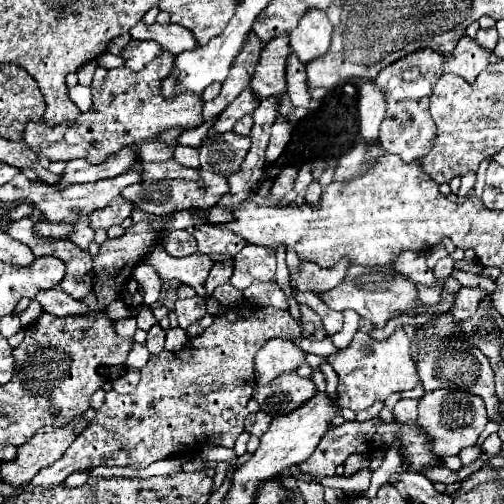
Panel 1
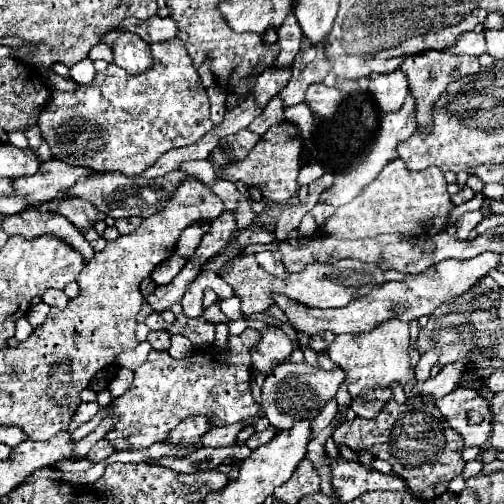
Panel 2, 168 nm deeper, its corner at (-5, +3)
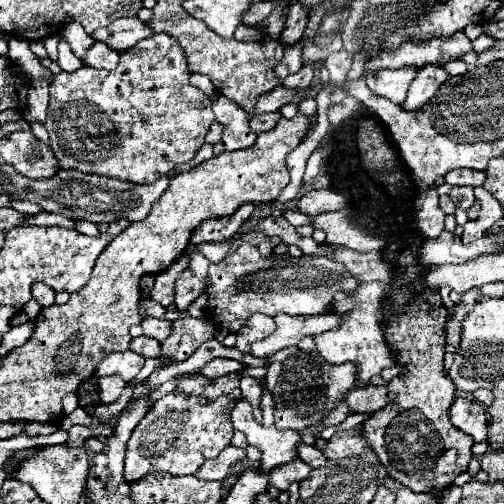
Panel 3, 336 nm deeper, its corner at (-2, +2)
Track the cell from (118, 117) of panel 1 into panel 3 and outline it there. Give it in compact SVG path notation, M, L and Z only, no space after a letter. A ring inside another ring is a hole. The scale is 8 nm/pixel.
M151 34L129 48L115 70L83 66L75 72L61 70L53 74L45 126L49 130L49 146L57 160L61 160L61 168L129 180L133 184L153 184L177 164L193 160L197 150L205 144L213 122L211 98L189 84L185 52L181 52L177 40L165 34Z

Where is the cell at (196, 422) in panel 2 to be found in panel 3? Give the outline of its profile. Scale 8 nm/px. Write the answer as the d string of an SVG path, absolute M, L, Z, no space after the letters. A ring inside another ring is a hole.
M183 392L159 398L129 438L125 482L137 482L153 472L169 472L179 476L195 474L205 460L217 458L219 452L231 444L231 412L235 404L237 402L229 396L219 396L215 402L207 402L203 396Z

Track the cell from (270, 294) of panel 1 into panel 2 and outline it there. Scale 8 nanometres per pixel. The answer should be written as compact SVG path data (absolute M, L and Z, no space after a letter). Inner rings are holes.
M490 251L480 253L472 259L446 259L436 265L438 277L426 277L420 273L402 283L390 281L390 283L376 287L376 291L372 291L372 295L368 295L364 299L354 299L352 303L348 303L342 309L314 309L308 305L300 305L298 301L288 299L286 295L280 295L280 293L274 293L272 297L274 297L274 303L292 321L292 325L310 337L318 331L332 331L336 335L364 333L364 331L372 331L372 327L378 327L380 323L384 323L392 317L412 321L412 319L418 319L424 315L432 315L440 305L444 305L444 303L452 301L454 297L462 295L464 291L468 291L480 277L484 277L496 265L498 265L498 253L490 253Z

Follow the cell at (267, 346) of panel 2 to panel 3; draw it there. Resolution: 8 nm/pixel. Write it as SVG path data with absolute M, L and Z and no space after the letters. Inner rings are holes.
M249 316L249 320L239 328L237 332L237 344L235 348L239 352L247 352L249 346L261 338L267 338L275 332L275 322L271 316Z

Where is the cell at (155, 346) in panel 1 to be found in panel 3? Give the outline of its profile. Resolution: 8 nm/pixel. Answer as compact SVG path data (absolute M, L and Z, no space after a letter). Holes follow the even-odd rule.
M139 336L139 338L133 338L131 340L131 346L129 346L133 352L145 356L145 358L157 358L161 354L161 344L153 338L147 338L147 336Z

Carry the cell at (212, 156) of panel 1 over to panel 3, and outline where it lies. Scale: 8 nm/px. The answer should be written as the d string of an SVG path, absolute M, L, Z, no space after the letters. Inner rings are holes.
M219 96L213 100L213 112L217 122L223 126L223 140L215 144L215 154L253 146L257 134L249 128L249 116L239 104L225 96Z

